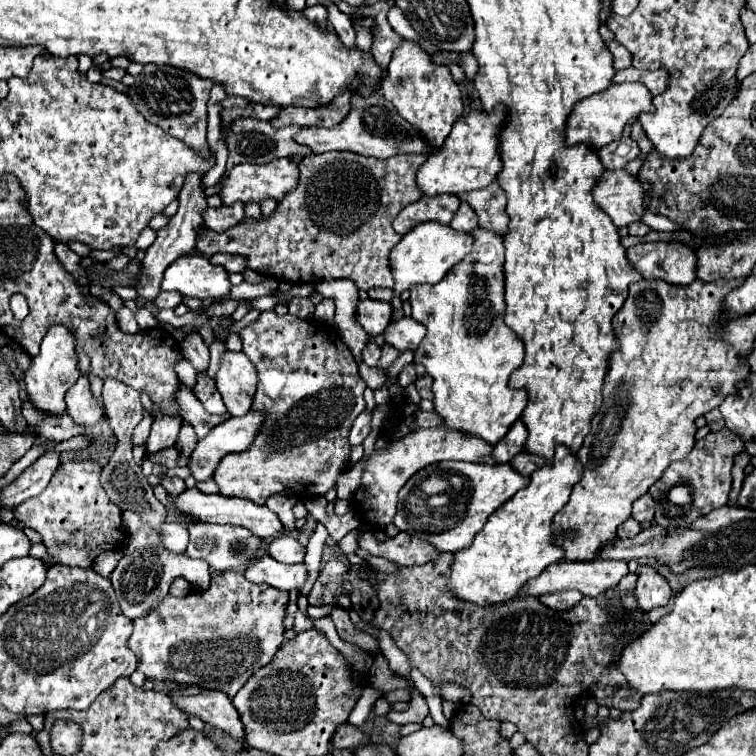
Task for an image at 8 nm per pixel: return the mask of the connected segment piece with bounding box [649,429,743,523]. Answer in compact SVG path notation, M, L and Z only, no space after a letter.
M721 429L717 433L707 433L703 439L699 439L695 443L695 447L691 449L691 453L683 459L683 461L675 461L673 465L669 465L669 469L665 469L663 477L649 489L649 493L653 493L655 501L659 503L659 499L663 495L667 495L667 491L673 485L691 485L693 491L693 503L685 515L685 521L691 523L701 515L707 515L709 511L715 509L715 501L727 501L729 503L729 491L731 491L731 467L733 467L733 457L737 453L743 451L743 441L729 429Z

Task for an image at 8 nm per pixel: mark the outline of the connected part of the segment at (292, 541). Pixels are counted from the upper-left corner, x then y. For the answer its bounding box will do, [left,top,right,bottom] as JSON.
[267,533,305,563]

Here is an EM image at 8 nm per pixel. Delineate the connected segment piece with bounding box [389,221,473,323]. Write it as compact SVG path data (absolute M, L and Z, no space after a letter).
M427 221L405 233L399 245L393 247L393 251L389 253L389 267L395 279L395 291L391 301L394 308L391 323L404 316L401 300L403 291L423 283L435 285L447 275L447 271L453 265L457 265L471 251L471 247L473 247L473 237L469 233L455 233L455 229L451 229L449 225L441 225L437 221Z

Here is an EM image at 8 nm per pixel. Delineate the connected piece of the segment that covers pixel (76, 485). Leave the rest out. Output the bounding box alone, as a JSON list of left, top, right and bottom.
[13,461,127,569]

